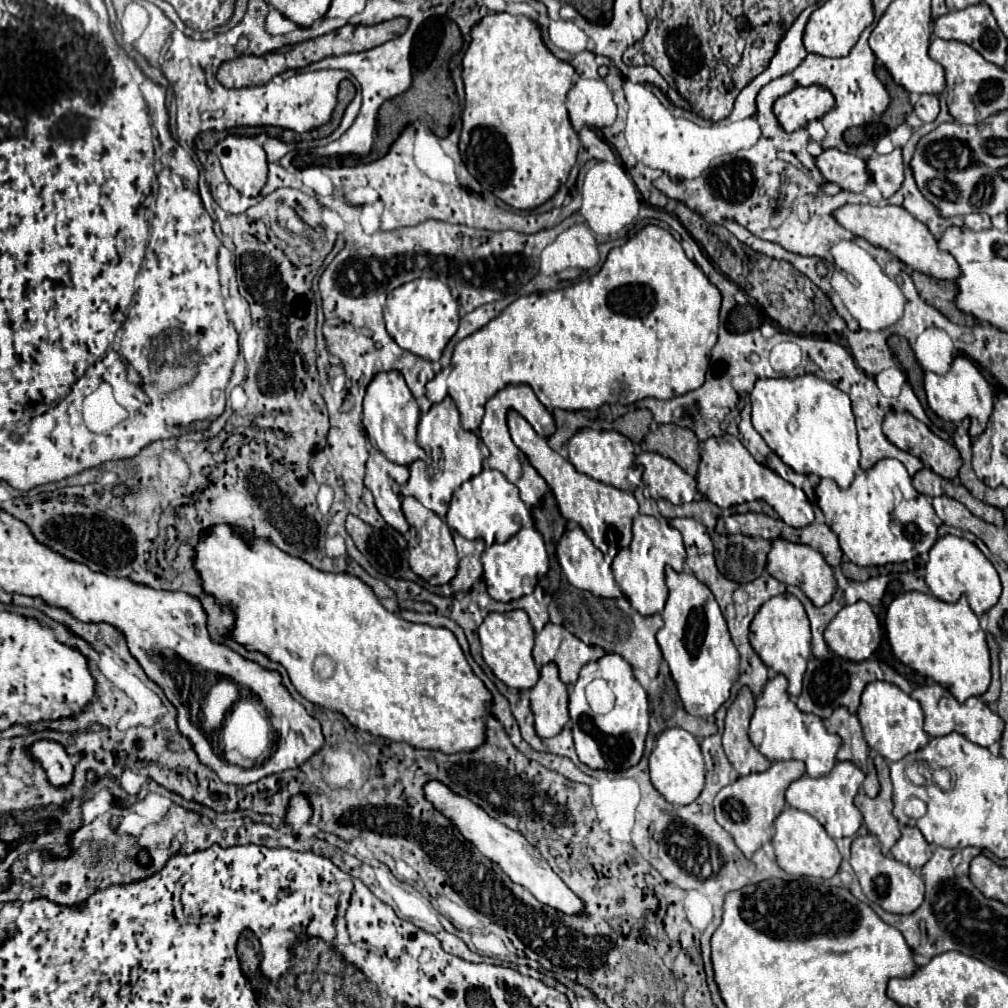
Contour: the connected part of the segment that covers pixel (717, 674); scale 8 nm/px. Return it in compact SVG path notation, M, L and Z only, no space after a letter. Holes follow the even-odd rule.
M666 568L666 586L670 590L662 618L664 626L658 630L656 640L670 666L672 680L676 682L678 696L692 716L712 716L728 698L730 688L740 676L738 650L734 648L726 620L706 584L686 572L674 572ZM702 634L702 646L700 646Z

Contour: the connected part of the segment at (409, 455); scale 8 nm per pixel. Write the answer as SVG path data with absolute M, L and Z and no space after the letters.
M396 370L380 372L366 388L364 396L364 428L378 450L396 464L410 466L414 460L426 460L426 452L416 444L416 426L420 420L418 404L404 382L404 376Z

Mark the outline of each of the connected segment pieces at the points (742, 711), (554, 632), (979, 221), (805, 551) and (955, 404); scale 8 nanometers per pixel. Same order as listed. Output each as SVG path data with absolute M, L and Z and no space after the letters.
M742 688L728 708L726 726L722 736L724 752L740 776L764 772L770 768L770 762L754 748L748 738L748 724L754 712L754 696L748 688Z
M548 622L544 630L535 636L534 661L540 669L542 664L554 662L560 670L560 680L564 684L574 684L578 680L580 666L592 660L594 648L580 642L561 624Z
M966 214L964 216L964 226L968 226L970 230L986 230L986 228L990 228L992 224L990 224L990 216L986 216L986 214Z
M774 540L772 542L772 550L768 554L768 564L766 570L770 576L774 576L776 580L784 582L784 584L792 584L798 586L810 600L814 606L824 606L832 600L834 592L836 592L836 578L832 574L832 568L826 564L826 560L822 558L822 554L806 544L792 544L788 540Z
M958 356L952 362L950 372L944 376L938 376L934 372L926 372L924 374L924 390L928 396L928 406L938 418L948 420L948 422L958 422L958 420L970 418L970 422L972 422L970 436L976 438L984 432L988 418L992 414L992 388L970 358Z

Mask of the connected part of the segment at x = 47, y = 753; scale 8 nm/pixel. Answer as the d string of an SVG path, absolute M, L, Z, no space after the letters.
M42 739L30 747L30 754L43 767L52 786L62 788L72 782L74 766L62 744Z

